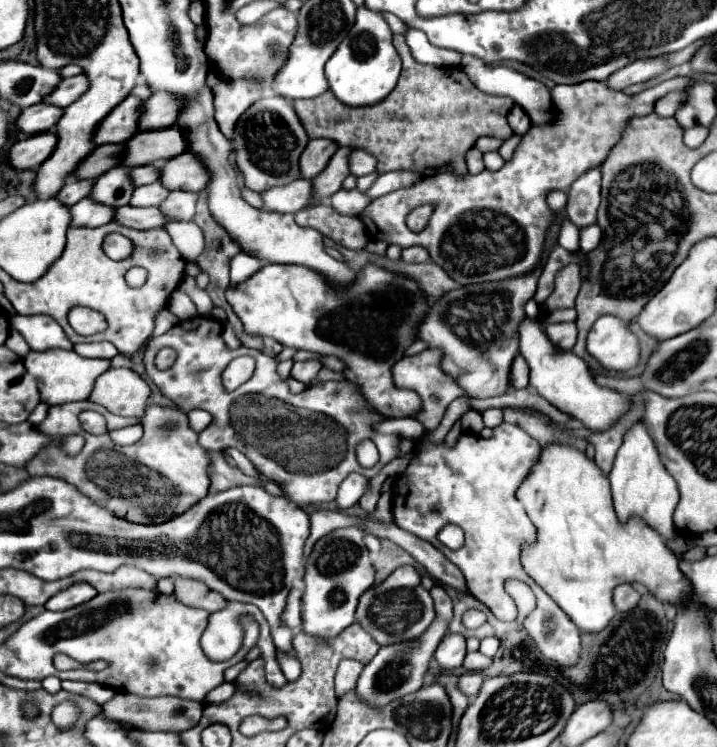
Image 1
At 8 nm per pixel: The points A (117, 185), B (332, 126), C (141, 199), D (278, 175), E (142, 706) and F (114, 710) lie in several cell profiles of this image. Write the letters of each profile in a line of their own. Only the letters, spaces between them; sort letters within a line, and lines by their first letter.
A
B
C
D
E F

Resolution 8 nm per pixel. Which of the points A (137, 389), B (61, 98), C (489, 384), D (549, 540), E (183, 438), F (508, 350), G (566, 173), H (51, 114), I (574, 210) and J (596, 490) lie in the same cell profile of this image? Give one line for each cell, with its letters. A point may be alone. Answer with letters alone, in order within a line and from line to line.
A
B
C F
D J
E
G
H
I

